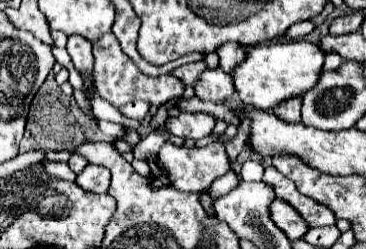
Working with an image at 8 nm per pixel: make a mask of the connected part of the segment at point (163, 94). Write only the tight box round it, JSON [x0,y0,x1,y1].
[93,34,183,108]

